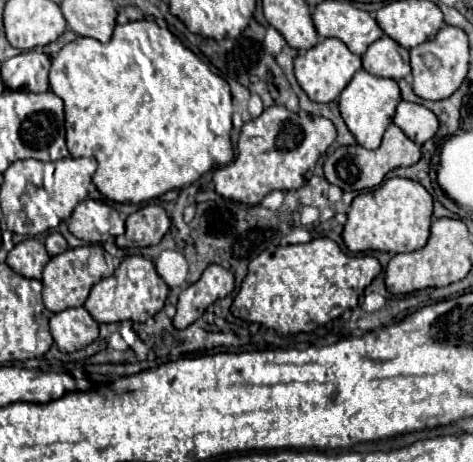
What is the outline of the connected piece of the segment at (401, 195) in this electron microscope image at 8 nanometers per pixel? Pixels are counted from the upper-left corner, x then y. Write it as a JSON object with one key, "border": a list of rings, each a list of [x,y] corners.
{"border":[[[392,177],[380,189],[362,193],[352,201],[348,221],[344,225],[344,245],[352,253],[360,251],[388,251],[408,253],[422,249],[430,235],[432,223],[432,195],[412,179]]]}

